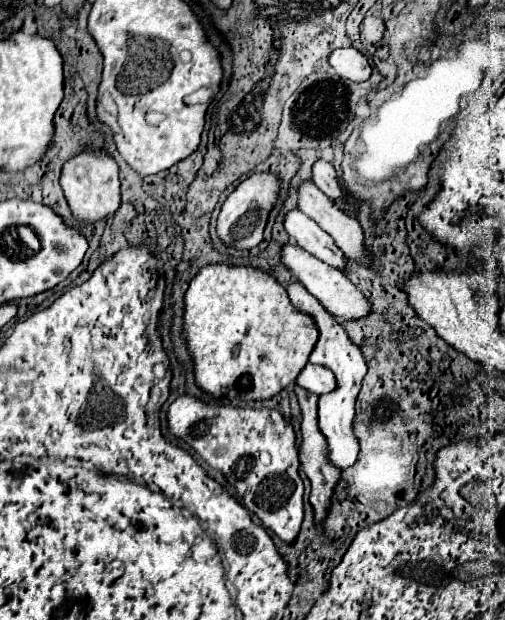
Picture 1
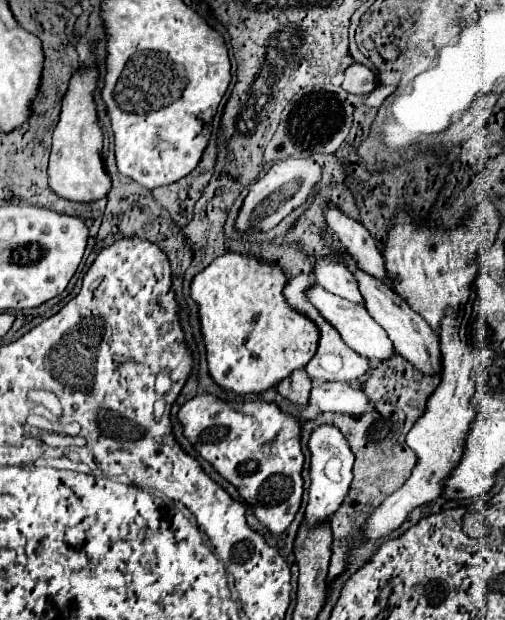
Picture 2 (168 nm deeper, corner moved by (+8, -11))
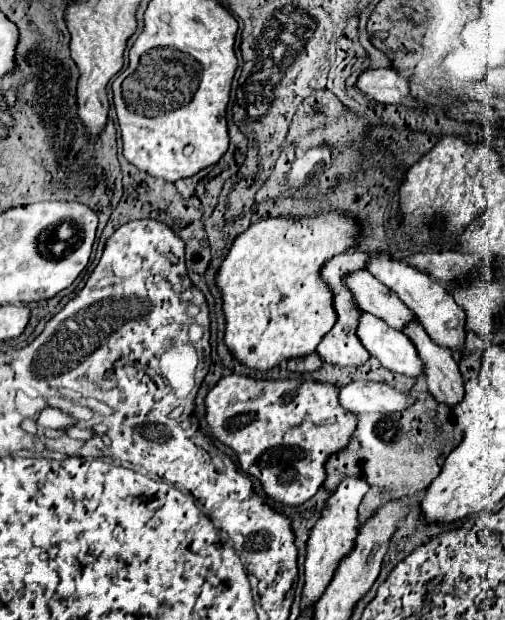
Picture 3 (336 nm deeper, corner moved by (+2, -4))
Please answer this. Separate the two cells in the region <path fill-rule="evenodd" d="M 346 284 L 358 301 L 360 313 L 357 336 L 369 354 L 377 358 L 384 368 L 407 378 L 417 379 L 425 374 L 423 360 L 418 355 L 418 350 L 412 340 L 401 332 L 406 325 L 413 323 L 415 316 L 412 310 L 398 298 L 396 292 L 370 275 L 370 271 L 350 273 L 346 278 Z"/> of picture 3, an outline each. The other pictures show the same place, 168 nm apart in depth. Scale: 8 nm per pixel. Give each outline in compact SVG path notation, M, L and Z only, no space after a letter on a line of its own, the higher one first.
M370 271L350 273L346 284L358 301L360 312L370 313L398 331L413 323L415 316L412 310L398 298L396 292L370 275Z
M360 312L357 336L369 354L391 372L412 379L425 374L423 360L412 340L404 332L390 328L384 320Z

